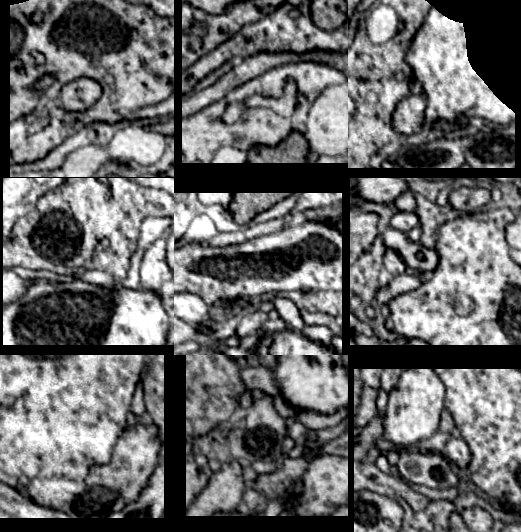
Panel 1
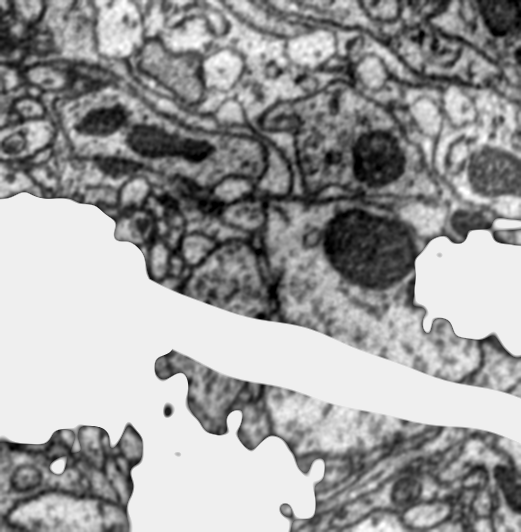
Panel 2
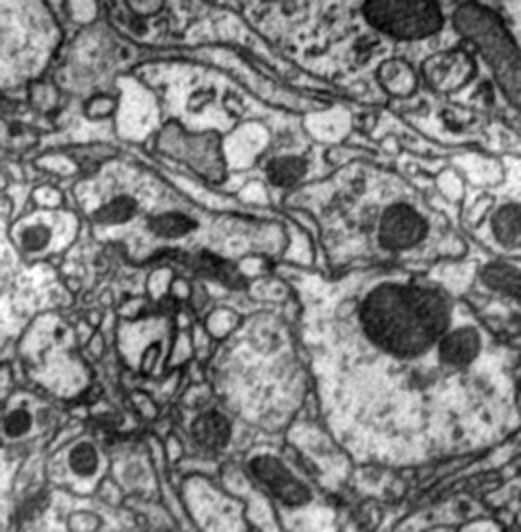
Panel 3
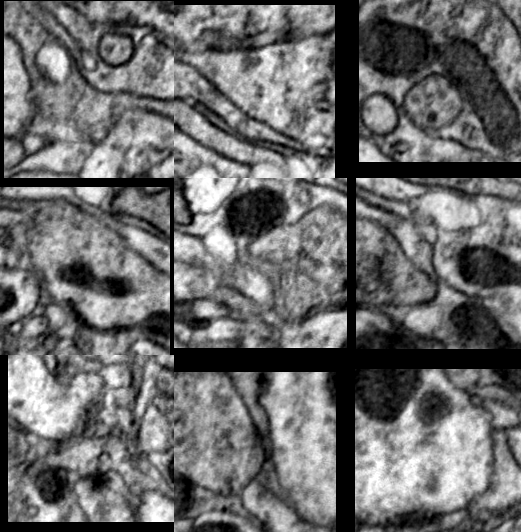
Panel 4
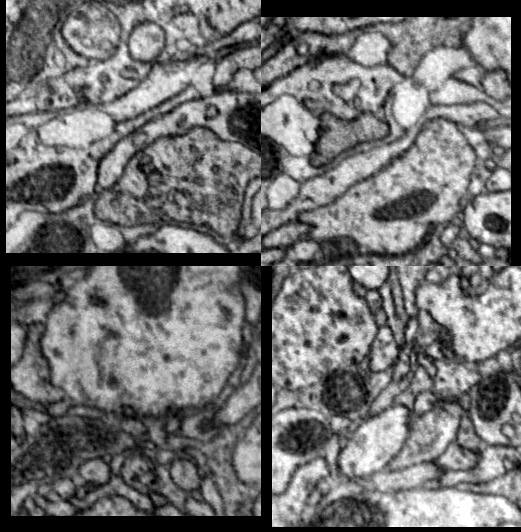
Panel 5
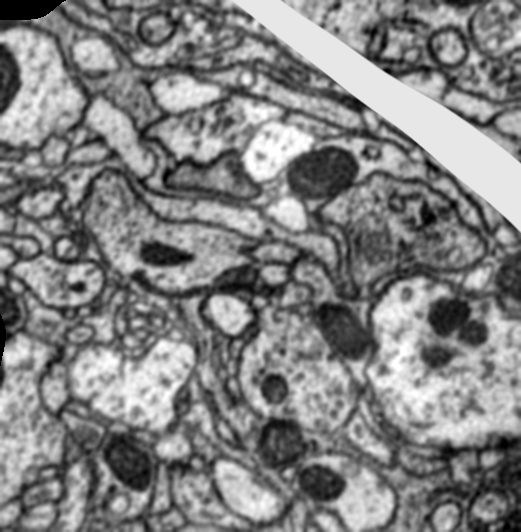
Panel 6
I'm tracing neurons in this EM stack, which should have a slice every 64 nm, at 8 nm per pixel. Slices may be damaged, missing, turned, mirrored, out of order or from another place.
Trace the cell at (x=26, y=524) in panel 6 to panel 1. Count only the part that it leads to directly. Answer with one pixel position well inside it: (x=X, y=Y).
(x=479, y=521)

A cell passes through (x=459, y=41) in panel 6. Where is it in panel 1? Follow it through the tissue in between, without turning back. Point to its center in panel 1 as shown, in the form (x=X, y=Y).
(x=80, y=95)

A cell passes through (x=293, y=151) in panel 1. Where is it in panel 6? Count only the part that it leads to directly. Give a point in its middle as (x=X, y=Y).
(x=219, y=178)

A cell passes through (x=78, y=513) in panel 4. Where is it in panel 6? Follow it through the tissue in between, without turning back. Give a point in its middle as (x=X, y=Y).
(x=160, y=502)

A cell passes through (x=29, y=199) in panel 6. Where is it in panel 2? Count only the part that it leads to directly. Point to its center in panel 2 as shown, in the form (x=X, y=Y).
(x=47, y=77)

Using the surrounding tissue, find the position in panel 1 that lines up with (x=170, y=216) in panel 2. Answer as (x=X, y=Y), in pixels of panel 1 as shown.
(x=251, y=338)

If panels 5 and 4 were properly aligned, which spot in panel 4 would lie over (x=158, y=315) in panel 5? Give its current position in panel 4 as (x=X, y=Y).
(x=376, y=422)

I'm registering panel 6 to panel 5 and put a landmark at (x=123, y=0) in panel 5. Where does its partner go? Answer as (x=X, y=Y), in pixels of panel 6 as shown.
(x=463, y=1)

